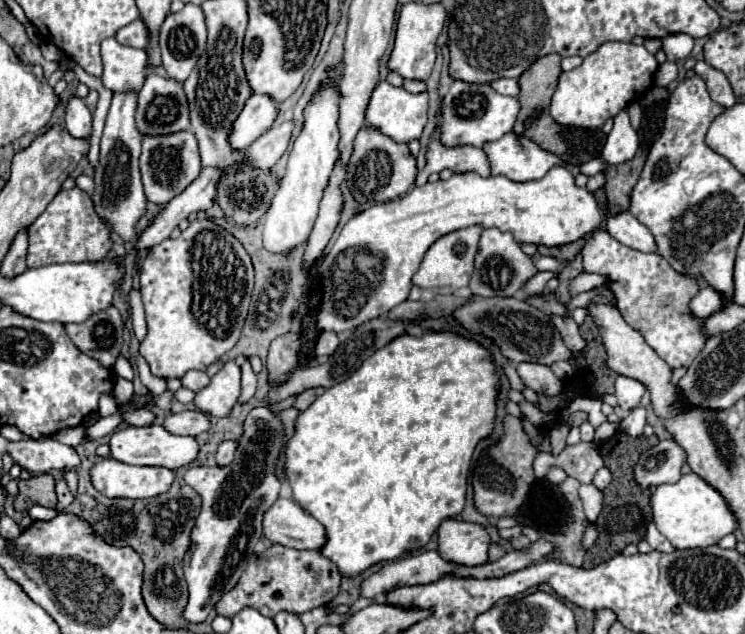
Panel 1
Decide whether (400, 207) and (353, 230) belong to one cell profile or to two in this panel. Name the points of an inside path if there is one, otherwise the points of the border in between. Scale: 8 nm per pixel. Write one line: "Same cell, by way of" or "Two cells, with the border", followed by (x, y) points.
Same cell, by way of (380, 219)

